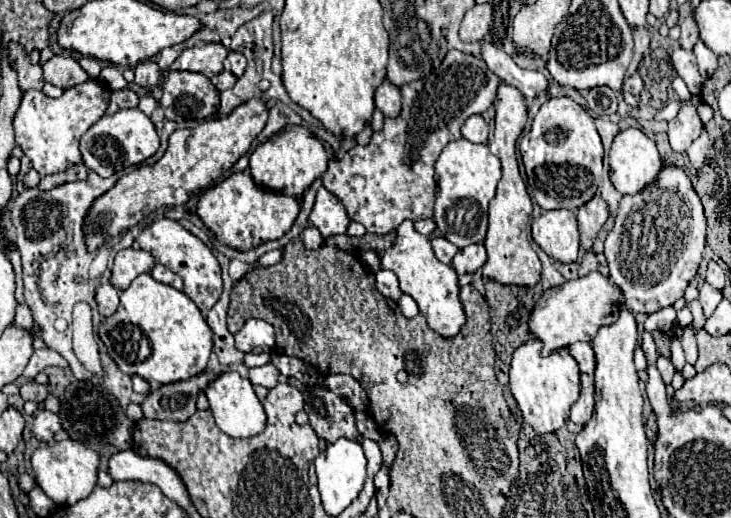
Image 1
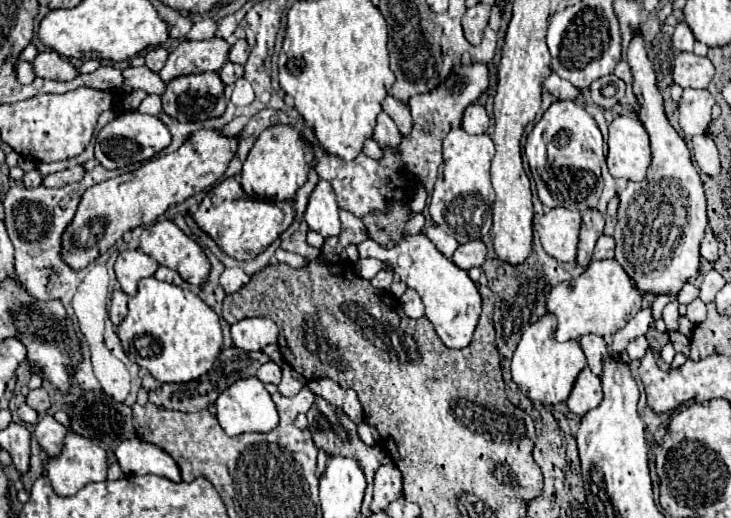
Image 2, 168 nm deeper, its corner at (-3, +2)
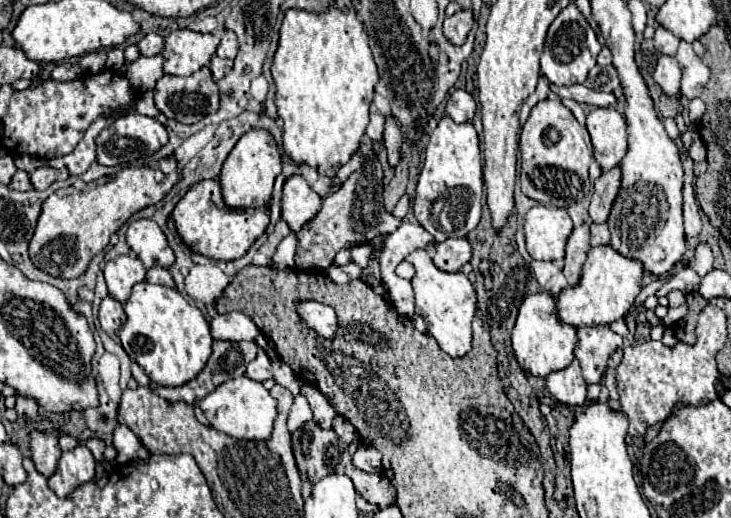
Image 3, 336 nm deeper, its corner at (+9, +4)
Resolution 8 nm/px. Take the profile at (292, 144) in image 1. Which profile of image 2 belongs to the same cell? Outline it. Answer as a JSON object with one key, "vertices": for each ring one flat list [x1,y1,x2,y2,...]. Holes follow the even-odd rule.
{"vertices":[[270,126,264,130,258,140,254,142,252,150,248,152,248,158,242,168,242,188,248,196,256,196,268,202,282,202,282,200,292,200,296,190,306,182,310,162,314,154,310,146,300,138,298,130,292,126]]}

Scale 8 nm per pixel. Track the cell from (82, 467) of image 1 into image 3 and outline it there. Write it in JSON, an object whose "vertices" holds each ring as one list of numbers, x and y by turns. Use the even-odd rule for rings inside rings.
{"vertices":[[78,444,76,448,62,452,56,472,48,478,48,486,58,496,68,496,72,488,92,480,94,472,96,472,96,460,92,452,84,444]]}

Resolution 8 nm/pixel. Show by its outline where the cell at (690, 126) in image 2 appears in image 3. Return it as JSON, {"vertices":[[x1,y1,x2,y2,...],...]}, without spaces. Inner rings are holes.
{"vertices":[[681,41,680,48,676,58,680,60,684,74,682,74,682,86,680,86,680,94,682,98,694,100,702,94,704,84,710,78,710,70,704,66,704,62,694,54,691,43]]}

